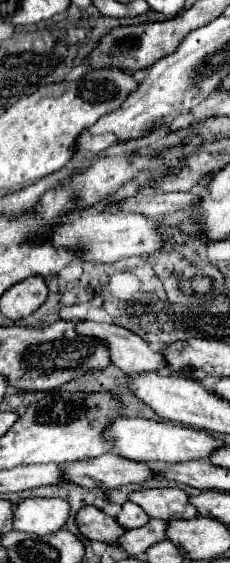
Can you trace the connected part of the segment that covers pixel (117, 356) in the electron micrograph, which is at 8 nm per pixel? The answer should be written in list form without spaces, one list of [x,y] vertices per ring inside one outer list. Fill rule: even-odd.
[[[79,321],[77,331],[81,335],[99,337],[111,349],[113,365],[125,373],[157,373],[163,369],[163,355],[153,351],[147,341],[123,327],[95,323],[95,321]]]

